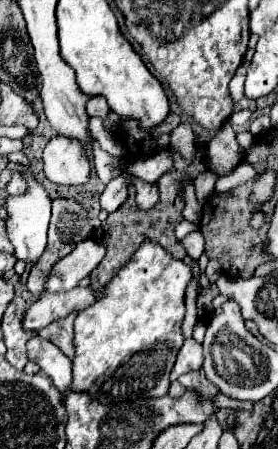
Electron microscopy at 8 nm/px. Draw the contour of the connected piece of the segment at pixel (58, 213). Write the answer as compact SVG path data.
M56 199L56 201L52 201L52 219L50 219L50 229L48 229L48 245L46 245L46 249L44 249L42 259L38 261L38 265L34 265L30 269L28 283L26 283L28 291L34 293L34 295L40 295L44 291L46 279L50 277L50 271L56 265L56 261L60 261L62 257L66 257L74 249L74 245L78 245L90 233L92 233L90 219L86 215L86 209L80 203L76 203L72 199Z

